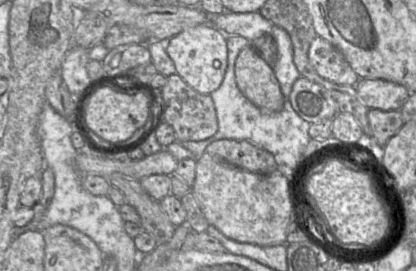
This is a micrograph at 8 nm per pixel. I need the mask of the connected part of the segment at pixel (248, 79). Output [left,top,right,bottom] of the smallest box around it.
[235,46,284,112]

